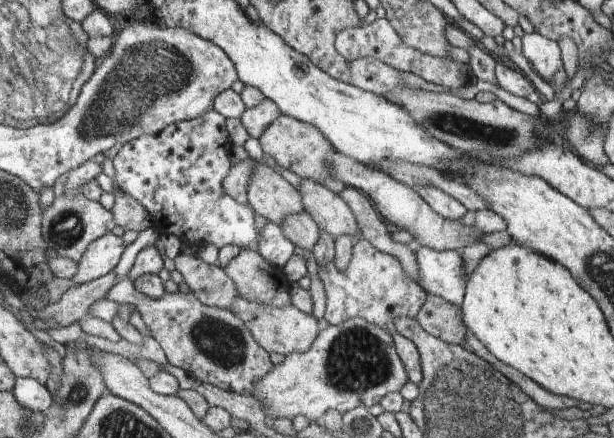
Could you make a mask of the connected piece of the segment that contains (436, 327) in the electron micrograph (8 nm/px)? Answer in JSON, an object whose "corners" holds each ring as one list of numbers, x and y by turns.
{"corners":[[428,295,416,320,430,335,437,336,446,343,466,346,468,329,462,314,460,306,443,297]]}

